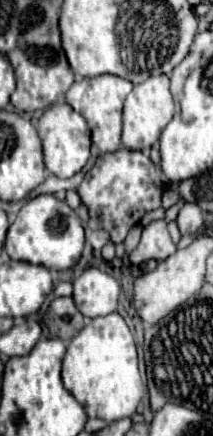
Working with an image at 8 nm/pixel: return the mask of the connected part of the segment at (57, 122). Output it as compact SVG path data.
M56 103L44 111L38 119L38 135L42 139L44 149L44 165L56 177L72 177L82 171L90 157L90 129L80 113L76 113L68 103Z

